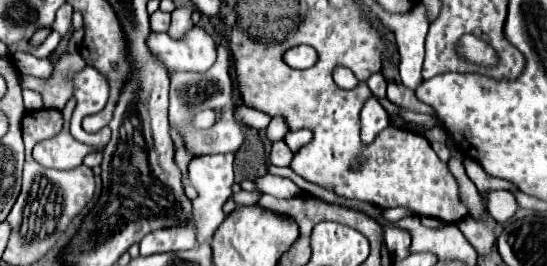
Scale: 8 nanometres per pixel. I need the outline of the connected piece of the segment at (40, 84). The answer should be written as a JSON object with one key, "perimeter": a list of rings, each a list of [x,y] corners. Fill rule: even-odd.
{"perimeter":[[[80,54],[60,56],[60,60],[54,64],[50,78],[42,80],[42,78],[34,78],[34,76],[22,76],[20,84],[22,84],[22,88],[36,90],[44,100],[44,108],[62,110],[64,104],[72,96],[72,86],[74,86],[72,76],[76,72],[80,72],[80,66],[84,66],[84,60],[80,58]]]}

